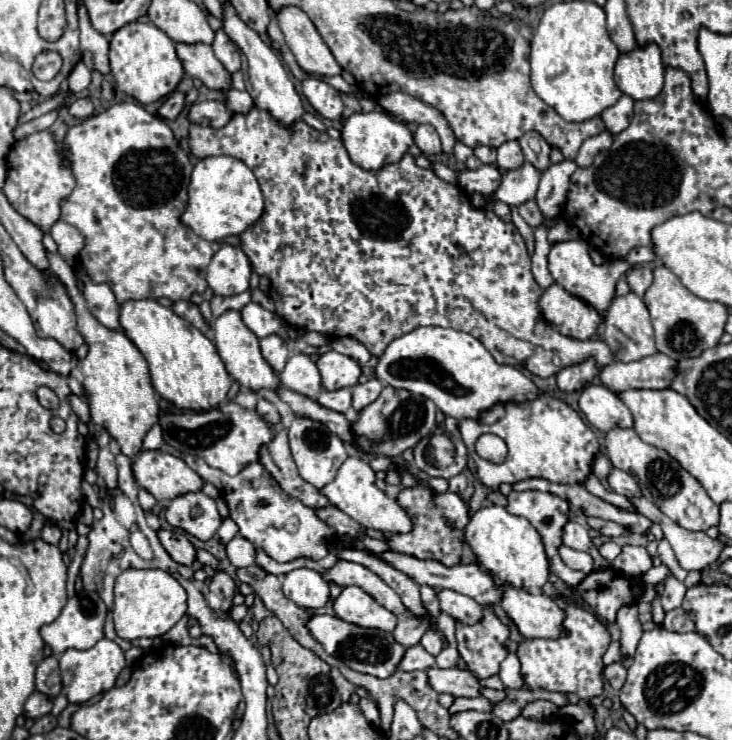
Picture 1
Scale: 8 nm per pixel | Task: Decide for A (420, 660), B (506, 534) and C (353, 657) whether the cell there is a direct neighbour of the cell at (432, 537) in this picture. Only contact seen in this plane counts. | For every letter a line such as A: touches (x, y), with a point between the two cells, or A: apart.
A: apart
B: touches (463, 534)
C: apart

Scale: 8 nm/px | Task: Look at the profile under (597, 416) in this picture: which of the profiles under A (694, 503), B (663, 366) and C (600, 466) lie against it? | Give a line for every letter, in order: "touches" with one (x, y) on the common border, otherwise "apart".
A: touches (619, 427)
B: touches (610, 389)
C: apart

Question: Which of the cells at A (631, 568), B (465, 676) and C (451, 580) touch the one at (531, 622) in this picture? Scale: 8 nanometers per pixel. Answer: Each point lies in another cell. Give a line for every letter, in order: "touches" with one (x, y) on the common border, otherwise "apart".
A: apart
B: apart
C: touches (497, 589)

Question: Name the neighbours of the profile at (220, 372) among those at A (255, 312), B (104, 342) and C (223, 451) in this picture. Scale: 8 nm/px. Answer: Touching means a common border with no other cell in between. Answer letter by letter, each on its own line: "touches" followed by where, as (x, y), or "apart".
A: apart
B: touches (145, 361)
C: touches (203, 410)

